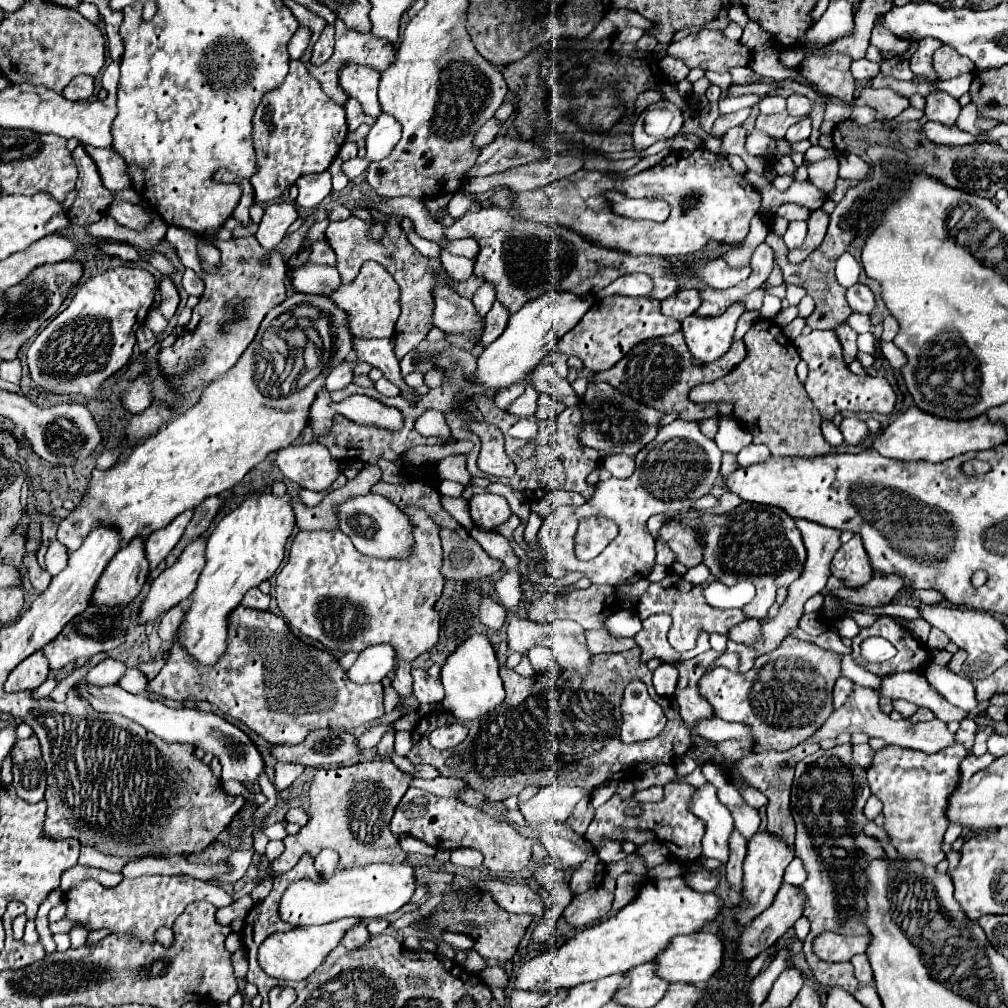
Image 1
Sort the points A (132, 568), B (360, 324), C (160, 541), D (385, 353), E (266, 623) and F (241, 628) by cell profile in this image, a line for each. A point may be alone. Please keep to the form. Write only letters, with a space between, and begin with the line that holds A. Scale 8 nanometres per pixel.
A
B
C
D
E F

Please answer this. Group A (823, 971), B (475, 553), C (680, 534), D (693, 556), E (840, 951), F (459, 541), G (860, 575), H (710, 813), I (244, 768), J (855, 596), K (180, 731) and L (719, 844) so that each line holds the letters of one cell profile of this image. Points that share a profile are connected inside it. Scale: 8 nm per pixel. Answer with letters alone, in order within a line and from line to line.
A
B F
C D
E
G
H L
I K
J

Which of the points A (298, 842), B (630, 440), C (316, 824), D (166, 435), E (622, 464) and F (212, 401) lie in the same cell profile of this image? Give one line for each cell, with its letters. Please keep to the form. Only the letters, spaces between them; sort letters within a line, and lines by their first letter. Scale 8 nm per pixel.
A C
B
D F
E

